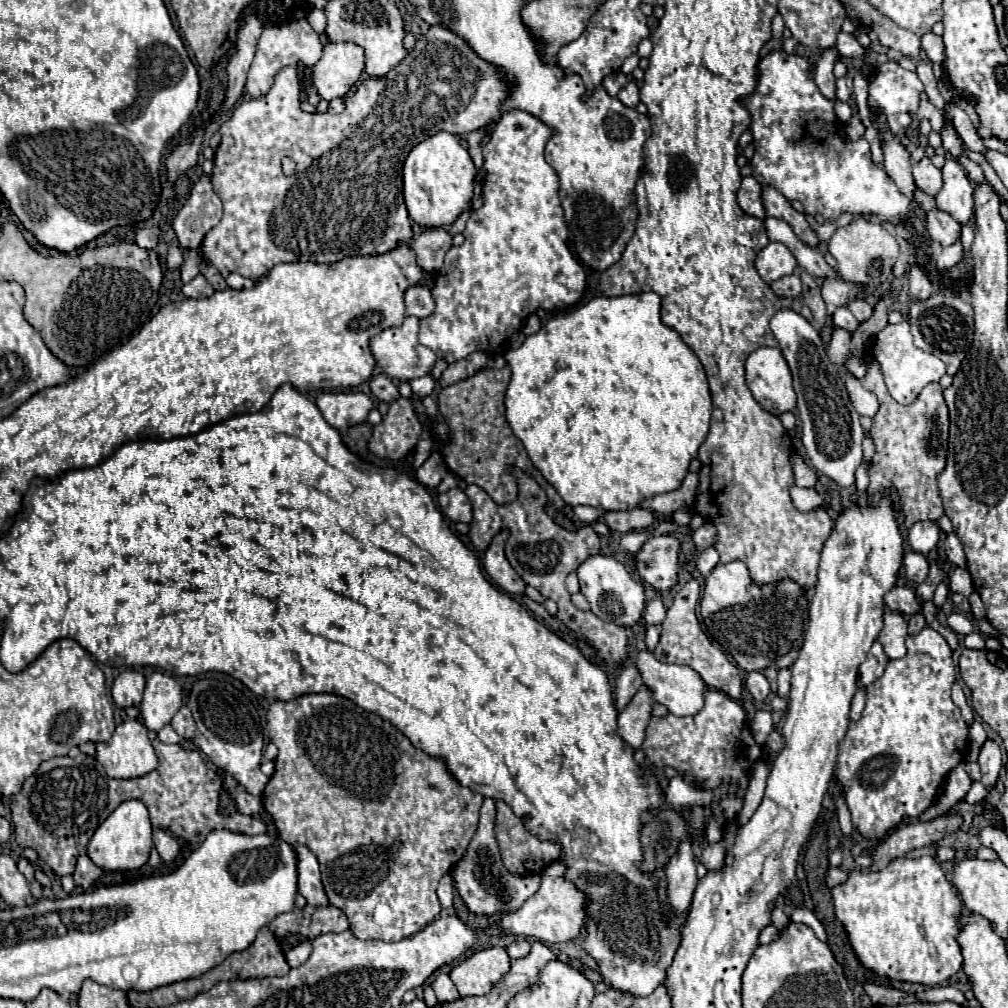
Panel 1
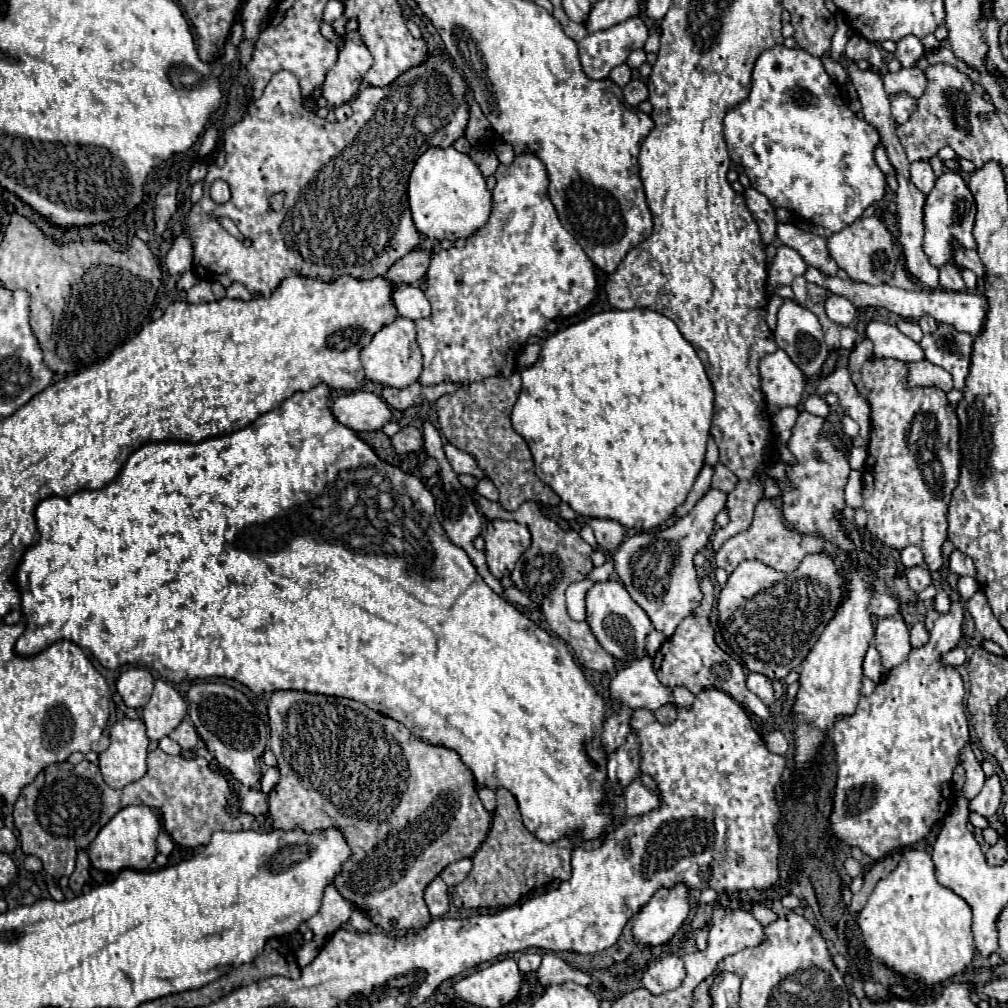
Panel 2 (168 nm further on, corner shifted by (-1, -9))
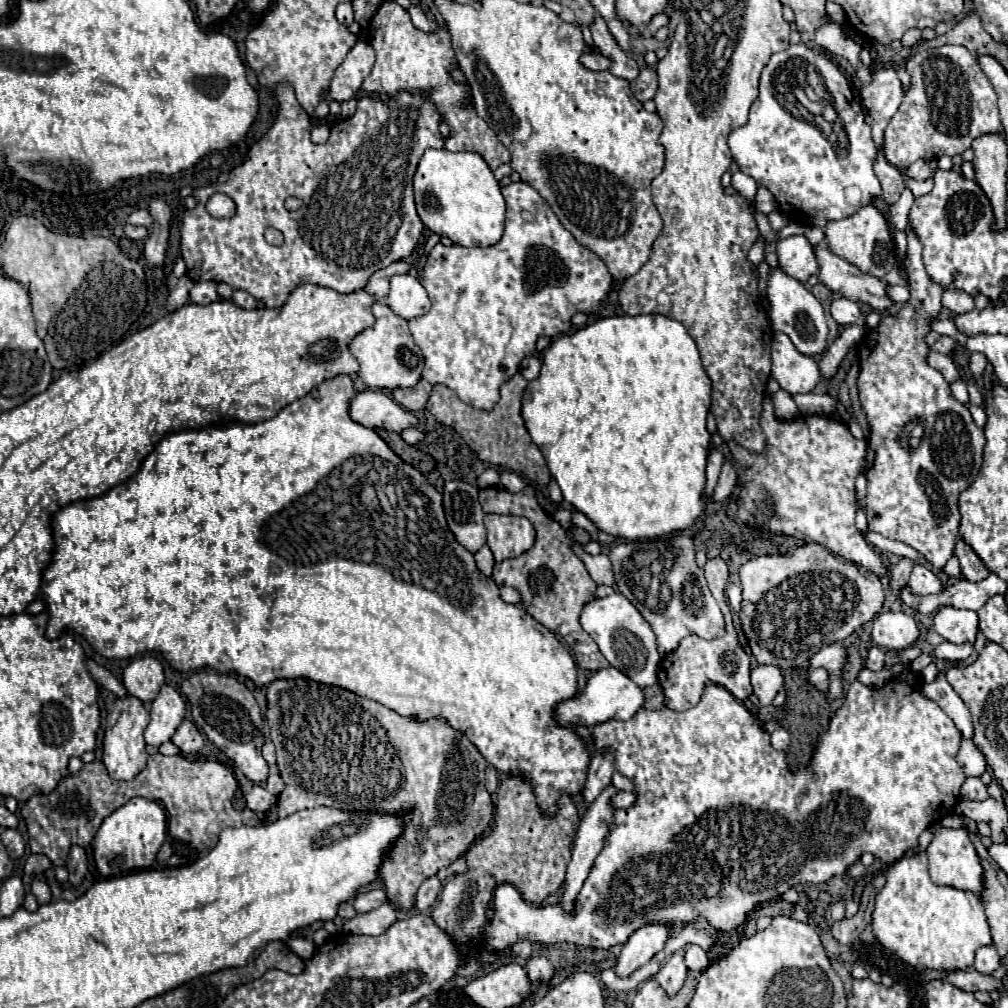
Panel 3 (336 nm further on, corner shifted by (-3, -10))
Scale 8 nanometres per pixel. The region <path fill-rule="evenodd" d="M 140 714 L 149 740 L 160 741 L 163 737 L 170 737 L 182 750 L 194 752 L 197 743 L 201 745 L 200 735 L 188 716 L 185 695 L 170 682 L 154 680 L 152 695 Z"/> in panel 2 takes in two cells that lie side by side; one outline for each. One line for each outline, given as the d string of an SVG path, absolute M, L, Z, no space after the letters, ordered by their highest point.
M162 679L154 680L152 695L140 714L149 740L160 741L188 716L188 703L175 685Z
M185 716L185 719L181 721L175 730L171 731L168 737L172 741L176 741L182 750L193 750L195 752L197 751L197 743L201 745L200 735L197 734L195 725L193 725L189 716Z

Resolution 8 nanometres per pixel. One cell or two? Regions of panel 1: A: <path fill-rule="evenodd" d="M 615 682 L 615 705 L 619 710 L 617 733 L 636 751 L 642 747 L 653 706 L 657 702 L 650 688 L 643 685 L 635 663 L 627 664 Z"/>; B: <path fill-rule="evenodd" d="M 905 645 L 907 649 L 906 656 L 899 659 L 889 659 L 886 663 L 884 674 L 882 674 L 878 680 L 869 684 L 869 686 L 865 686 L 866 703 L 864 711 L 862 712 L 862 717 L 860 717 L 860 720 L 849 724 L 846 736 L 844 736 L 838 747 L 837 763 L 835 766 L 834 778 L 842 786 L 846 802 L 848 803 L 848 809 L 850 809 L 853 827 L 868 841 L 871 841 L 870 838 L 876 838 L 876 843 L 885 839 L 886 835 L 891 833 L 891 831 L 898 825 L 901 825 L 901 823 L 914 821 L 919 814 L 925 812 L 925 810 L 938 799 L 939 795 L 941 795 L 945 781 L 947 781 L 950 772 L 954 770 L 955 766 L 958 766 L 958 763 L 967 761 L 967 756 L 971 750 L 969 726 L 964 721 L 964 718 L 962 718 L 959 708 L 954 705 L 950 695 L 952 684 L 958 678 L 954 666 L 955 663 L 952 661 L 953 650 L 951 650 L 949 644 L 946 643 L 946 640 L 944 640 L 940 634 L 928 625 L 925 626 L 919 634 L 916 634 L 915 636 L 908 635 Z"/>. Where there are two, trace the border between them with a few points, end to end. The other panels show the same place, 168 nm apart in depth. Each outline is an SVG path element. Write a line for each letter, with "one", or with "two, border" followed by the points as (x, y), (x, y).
A: two, border (642, 684), (629, 699), (629, 702), (619, 711)
B: one

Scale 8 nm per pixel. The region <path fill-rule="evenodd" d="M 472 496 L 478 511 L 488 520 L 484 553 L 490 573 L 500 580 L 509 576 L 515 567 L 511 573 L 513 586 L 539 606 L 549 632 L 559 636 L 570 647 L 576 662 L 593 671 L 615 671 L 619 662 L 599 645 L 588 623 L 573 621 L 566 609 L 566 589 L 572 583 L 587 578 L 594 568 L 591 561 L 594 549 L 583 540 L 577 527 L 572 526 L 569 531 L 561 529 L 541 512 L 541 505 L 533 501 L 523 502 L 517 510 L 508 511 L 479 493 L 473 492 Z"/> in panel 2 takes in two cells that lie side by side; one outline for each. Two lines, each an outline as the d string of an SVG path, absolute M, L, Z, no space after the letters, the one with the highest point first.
M479 493L472 494L478 511L487 520L504 519L513 520L526 525L531 532L532 542L524 555L519 557L515 564L515 571L511 573L513 586L522 591L533 603L539 606L544 615L549 632L559 636L575 656L576 662L582 667L593 671L613 672L619 667L619 662L606 653L599 645L597 639L587 622L573 621L566 609L566 589L572 583L579 582L588 577L594 565L591 555L593 547L586 543L578 533L578 529L563 530L555 521L552 521L541 512L541 505L533 501L523 502L515 511L504 509L498 502L490 501Z
M488 520L484 537L484 553L489 571L496 579L503 579L514 569L517 560L524 555L532 542L526 525L517 521Z

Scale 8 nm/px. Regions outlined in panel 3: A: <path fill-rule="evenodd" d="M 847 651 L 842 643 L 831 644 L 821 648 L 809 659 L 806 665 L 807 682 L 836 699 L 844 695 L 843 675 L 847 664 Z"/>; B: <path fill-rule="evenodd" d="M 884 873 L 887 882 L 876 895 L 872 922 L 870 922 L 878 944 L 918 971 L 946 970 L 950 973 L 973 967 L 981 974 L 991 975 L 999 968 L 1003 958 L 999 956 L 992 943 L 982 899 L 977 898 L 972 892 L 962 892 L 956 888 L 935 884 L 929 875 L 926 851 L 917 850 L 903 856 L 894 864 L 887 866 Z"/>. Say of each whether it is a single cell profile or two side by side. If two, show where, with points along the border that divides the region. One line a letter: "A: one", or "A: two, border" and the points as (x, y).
A: two, border (808, 672), (816, 667), (822, 667), (828, 673), (827, 693)
B: two, border (991, 943), (982, 945), (974, 953), (973, 966)

